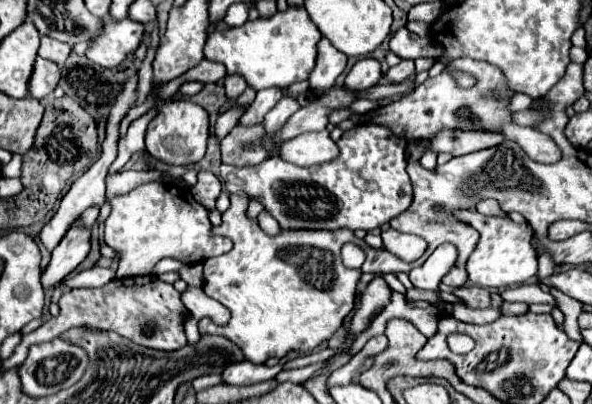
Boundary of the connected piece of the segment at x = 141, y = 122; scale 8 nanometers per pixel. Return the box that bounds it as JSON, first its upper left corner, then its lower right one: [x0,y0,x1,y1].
[107,106,157,176]

